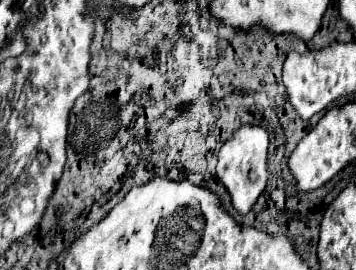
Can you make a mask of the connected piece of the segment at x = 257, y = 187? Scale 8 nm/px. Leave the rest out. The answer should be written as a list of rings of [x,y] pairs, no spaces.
[[[242,125],[234,137],[230,137],[218,151],[218,165],[216,173],[222,185],[228,189],[232,205],[238,213],[246,215],[252,205],[256,203],[258,195],[266,189],[268,171],[266,171],[266,151],[268,151],[268,131],[258,125]]]

